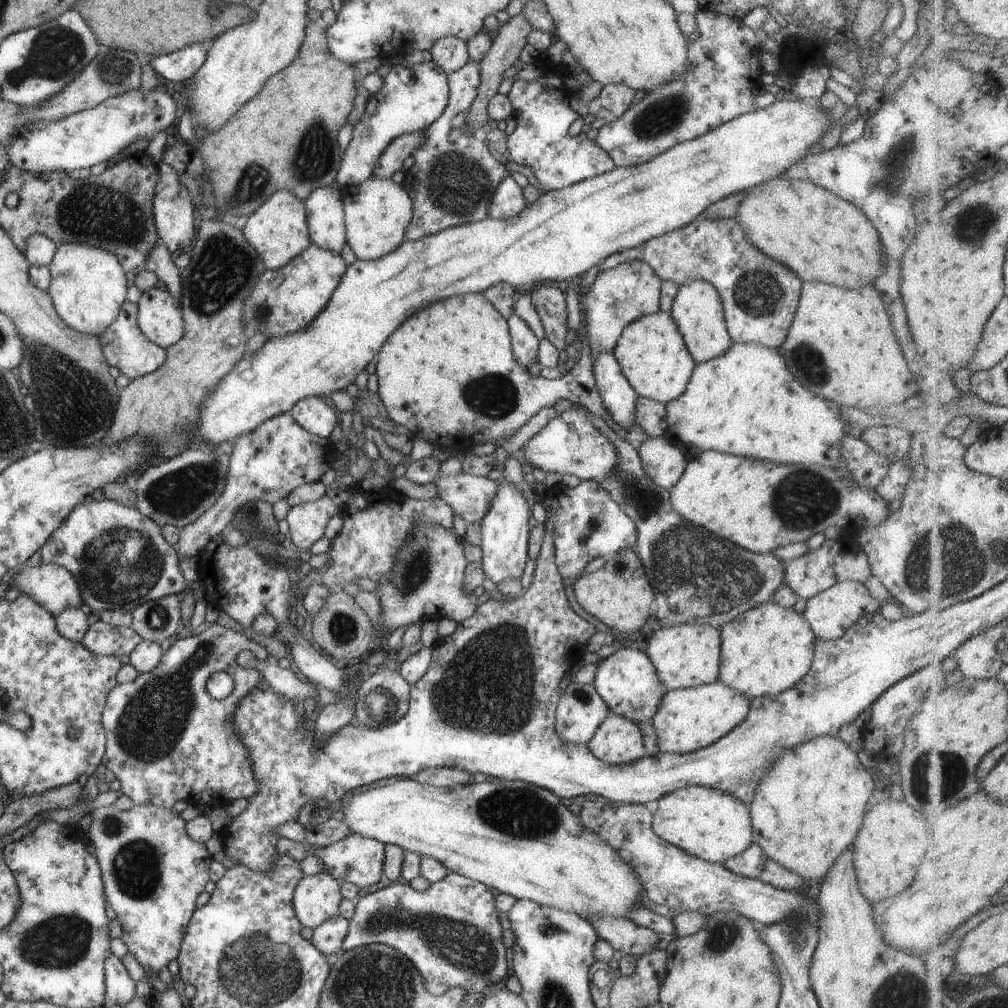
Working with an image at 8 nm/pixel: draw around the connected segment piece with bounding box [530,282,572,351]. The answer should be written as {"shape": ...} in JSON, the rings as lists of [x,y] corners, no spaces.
{"shape":[[[546,282],[538,288],[530,288],[534,306],[540,316],[546,339],[558,351],[570,344],[572,333],[567,327],[566,294],[558,290],[558,284]]]}

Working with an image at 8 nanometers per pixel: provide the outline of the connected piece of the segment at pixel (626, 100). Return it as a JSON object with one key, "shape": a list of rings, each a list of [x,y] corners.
{"shape":[[[604,85],[598,97],[588,103],[590,119],[602,118],[606,123],[613,122],[626,113],[635,96],[635,92],[625,85]]]}

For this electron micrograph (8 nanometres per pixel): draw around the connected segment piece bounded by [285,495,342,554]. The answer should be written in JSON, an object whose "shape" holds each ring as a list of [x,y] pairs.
{"shape":[[[327,495],[319,500],[303,502],[292,507],[286,521],[290,526],[290,540],[302,554],[325,536],[325,529],[332,516],[342,512],[340,506],[332,502]]]}

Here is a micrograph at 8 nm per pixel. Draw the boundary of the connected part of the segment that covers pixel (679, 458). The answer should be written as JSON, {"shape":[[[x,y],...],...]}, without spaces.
{"shape":[[[662,436],[648,438],[637,445],[646,477],[657,487],[669,490],[675,486],[688,464],[688,456]]]}

